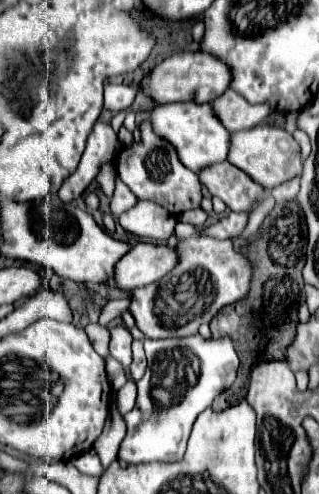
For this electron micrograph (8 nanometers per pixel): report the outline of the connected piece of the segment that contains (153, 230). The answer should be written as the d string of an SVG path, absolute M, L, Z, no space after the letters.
M139 201L133 209L123 213L119 217L119 225L137 235L137 237L149 237L163 241L173 235L177 217L173 217L169 211L163 211L163 207L157 207L157 203Z

